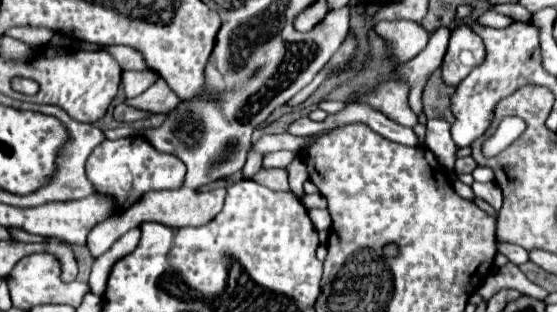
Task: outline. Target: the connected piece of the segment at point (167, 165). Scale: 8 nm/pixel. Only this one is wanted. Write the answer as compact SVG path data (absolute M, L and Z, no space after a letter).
M130 136L122 140L106 140L102 142L86 161L86 176L98 192L110 194L116 198L116 210L130 208L140 196L148 190L162 190L162 188L178 188L182 186L186 168L184 162L172 154L162 154L148 144L146 138Z

